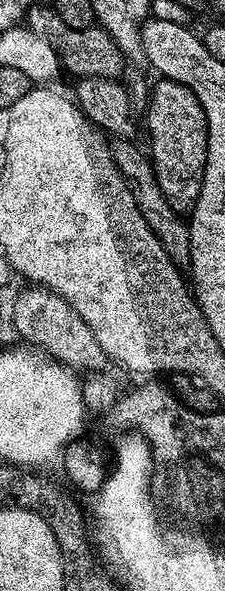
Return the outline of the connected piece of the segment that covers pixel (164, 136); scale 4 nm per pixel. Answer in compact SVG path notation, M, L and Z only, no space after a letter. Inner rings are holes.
M167 81L157 82L159 85L149 90L146 108L146 129L150 132L150 149L148 156L154 166L156 183L160 183L160 191L164 191L164 199L168 199L168 207L183 215L193 213L196 199L200 199L200 187L204 183L204 167L208 155L208 131L204 107L200 107L200 99L184 83Z

